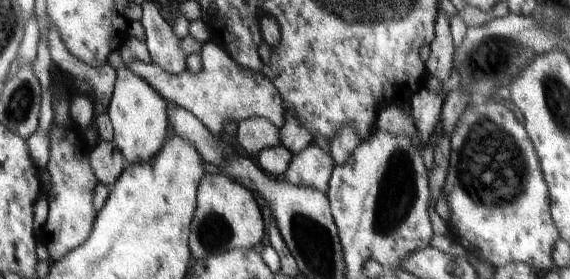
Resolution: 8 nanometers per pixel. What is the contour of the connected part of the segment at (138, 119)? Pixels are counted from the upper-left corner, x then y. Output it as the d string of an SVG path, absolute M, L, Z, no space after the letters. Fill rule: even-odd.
M126 65L116 70L107 114L113 125L114 145L124 156L126 165L152 160L168 135L167 101Z

